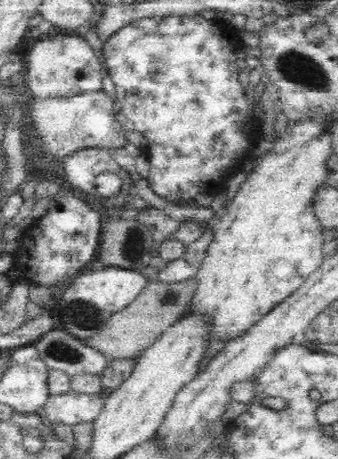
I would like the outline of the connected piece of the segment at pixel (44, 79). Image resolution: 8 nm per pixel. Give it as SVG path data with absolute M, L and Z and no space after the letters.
M48 36L36 41L27 57L25 70L33 96L40 99L70 98L92 91L102 90L104 74L94 50L80 36Z

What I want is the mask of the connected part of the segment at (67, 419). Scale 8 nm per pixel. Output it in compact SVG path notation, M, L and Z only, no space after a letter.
M101 386L94 392L77 391L68 387L64 392L48 393L44 400L48 421L64 424L89 424L102 411L110 390Z

